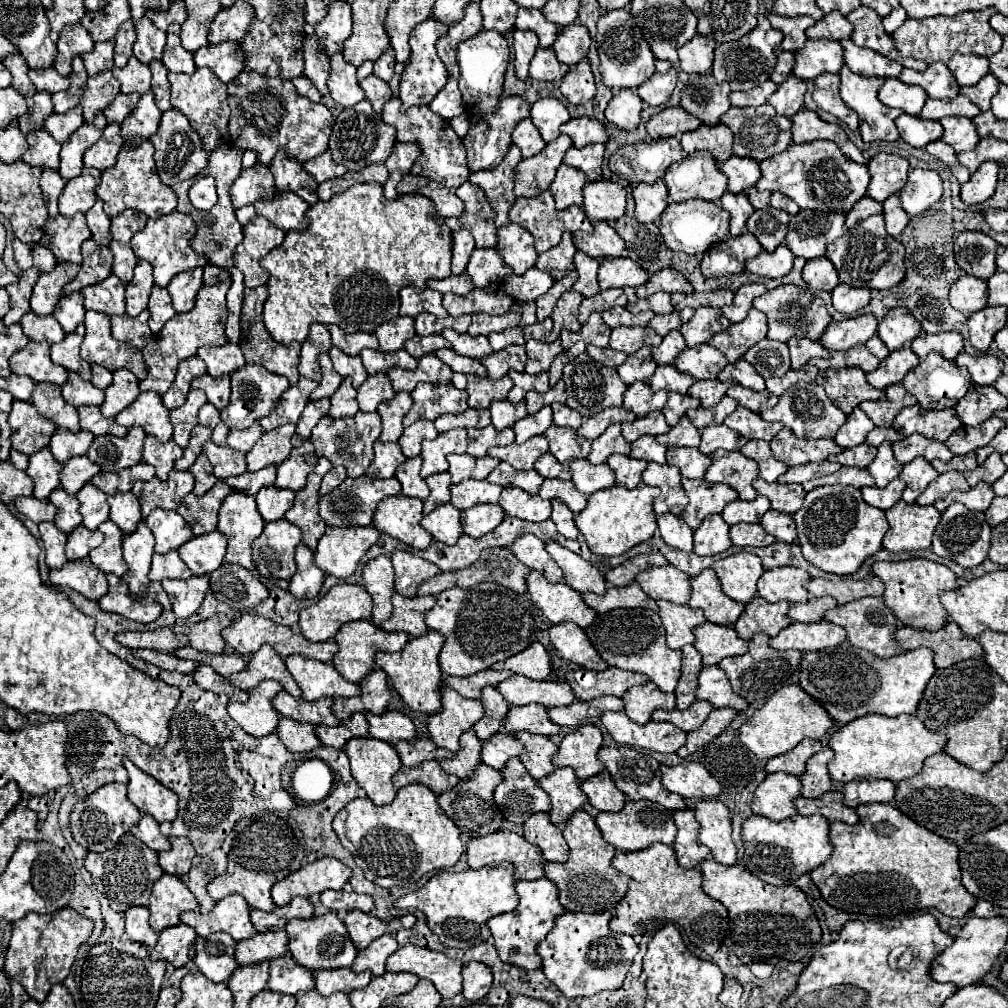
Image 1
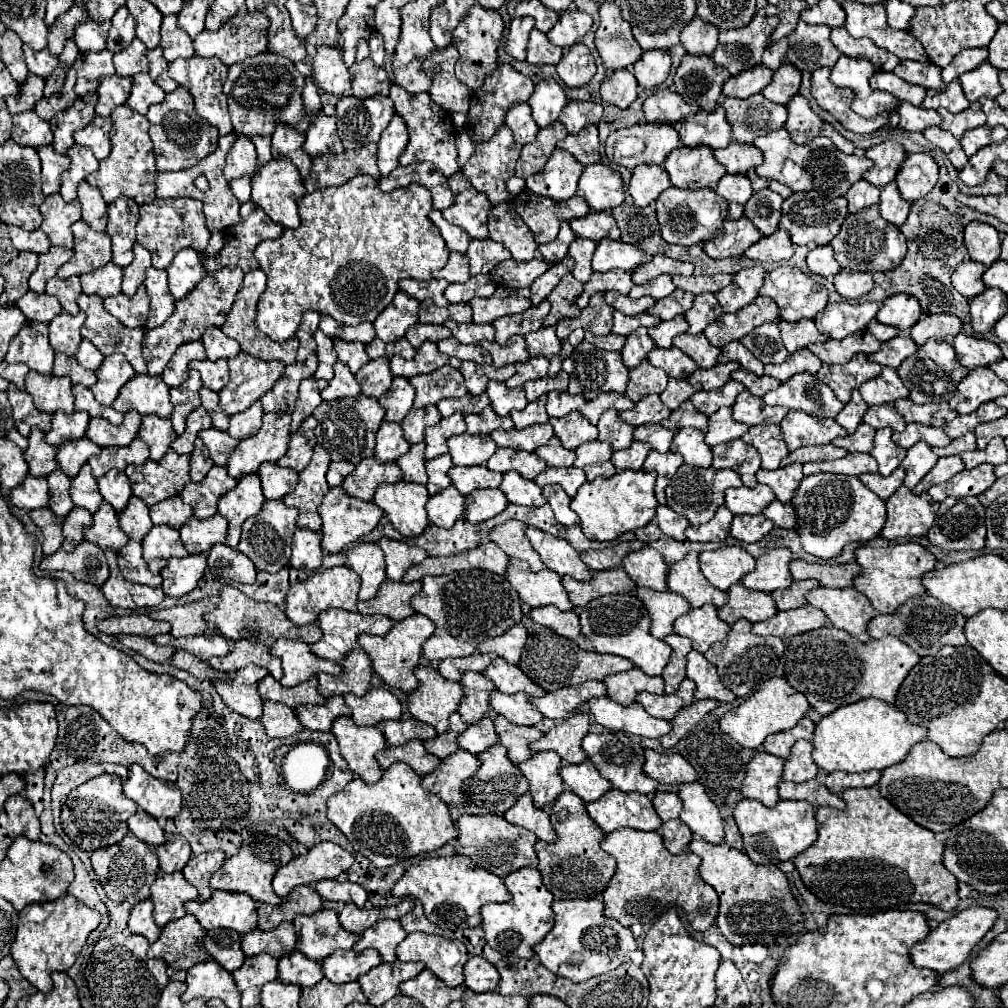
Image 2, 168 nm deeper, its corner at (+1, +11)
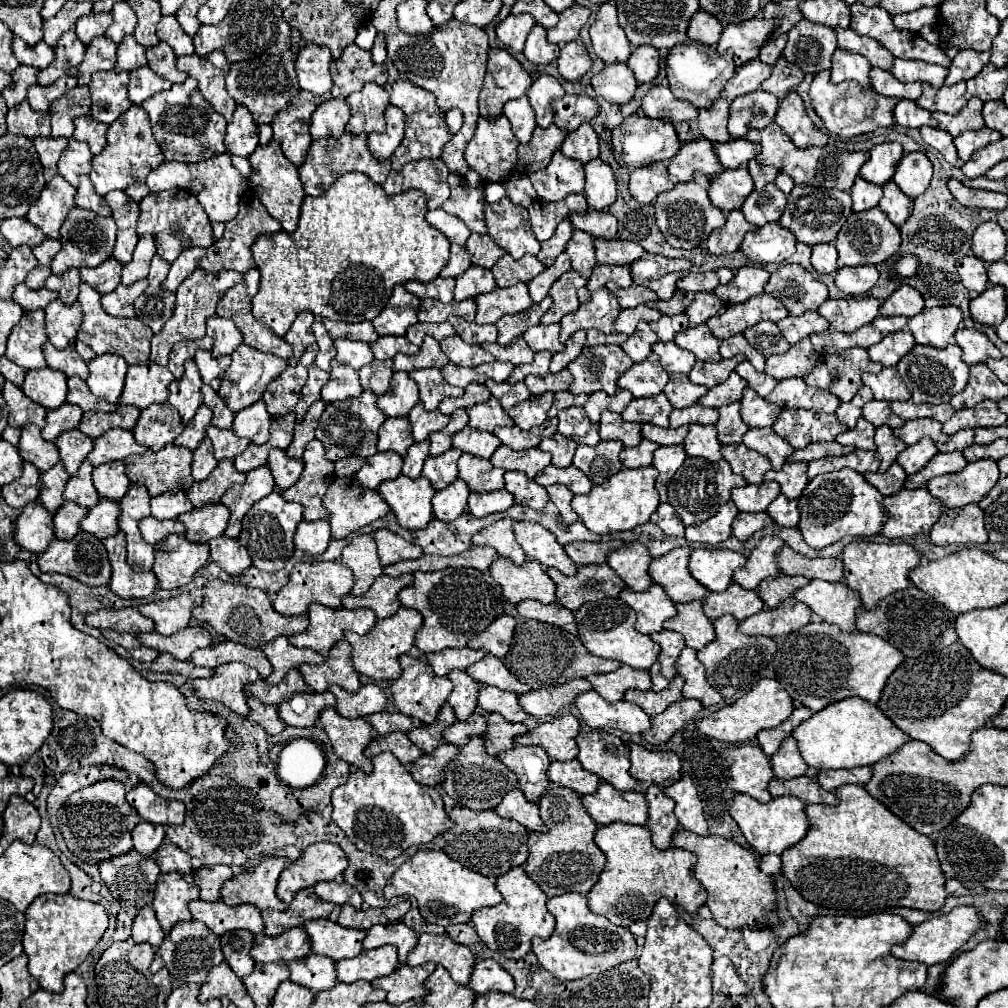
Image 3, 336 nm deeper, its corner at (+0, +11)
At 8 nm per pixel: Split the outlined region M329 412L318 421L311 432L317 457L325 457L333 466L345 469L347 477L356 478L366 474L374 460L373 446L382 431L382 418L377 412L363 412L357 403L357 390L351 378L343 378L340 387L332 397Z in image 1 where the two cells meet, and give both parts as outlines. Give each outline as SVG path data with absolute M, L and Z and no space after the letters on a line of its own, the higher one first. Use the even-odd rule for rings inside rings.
M343 378L340 387L332 397L331 407L327 413L332 419L344 419L344 417L353 417L359 410L357 403L357 390L353 386L351 378Z
M358 410L353 417L344 419L332 419L326 414L312 429L310 441L314 444L317 457L325 457L333 466L343 467L347 477L356 478L366 474L374 460L373 446L379 440L381 431L382 418L377 412Z

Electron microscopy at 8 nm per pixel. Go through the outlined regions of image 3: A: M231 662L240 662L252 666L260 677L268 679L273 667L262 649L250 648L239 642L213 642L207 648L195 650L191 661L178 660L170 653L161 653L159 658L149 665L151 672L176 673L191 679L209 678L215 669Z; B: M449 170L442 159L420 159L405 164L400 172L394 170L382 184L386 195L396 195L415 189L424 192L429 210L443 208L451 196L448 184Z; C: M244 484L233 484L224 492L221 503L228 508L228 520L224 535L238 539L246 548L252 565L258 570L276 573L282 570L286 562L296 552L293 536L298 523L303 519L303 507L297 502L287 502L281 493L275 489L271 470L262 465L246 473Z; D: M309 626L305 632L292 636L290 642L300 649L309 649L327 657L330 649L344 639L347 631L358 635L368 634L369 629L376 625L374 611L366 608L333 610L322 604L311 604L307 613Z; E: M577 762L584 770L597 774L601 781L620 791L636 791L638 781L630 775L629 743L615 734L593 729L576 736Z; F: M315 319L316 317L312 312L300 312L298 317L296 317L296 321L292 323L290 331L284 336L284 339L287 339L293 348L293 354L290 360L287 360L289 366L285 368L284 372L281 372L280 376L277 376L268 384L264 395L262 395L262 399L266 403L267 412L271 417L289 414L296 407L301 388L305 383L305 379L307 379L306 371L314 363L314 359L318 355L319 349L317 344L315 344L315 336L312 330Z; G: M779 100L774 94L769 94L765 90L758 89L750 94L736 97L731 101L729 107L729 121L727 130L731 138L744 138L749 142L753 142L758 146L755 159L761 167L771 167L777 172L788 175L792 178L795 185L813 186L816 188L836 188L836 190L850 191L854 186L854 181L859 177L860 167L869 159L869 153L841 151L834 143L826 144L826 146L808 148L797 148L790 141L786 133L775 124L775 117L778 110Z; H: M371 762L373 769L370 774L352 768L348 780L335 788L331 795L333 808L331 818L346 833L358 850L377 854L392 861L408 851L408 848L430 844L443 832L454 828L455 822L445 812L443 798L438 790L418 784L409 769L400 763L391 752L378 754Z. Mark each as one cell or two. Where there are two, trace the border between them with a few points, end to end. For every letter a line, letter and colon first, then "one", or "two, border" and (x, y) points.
A: two, border (191, 661), (197, 665), (214, 669)
B: one
C: two, border (275, 490), (262, 497), (243, 516), (238, 538)
D: one
E: one
F: two, border (314, 344), (312, 343), (303, 352), (297, 363), (289, 365)
G: two, border (774, 123), (770, 123), (759, 130), (751, 130), (744, 136)
H: one

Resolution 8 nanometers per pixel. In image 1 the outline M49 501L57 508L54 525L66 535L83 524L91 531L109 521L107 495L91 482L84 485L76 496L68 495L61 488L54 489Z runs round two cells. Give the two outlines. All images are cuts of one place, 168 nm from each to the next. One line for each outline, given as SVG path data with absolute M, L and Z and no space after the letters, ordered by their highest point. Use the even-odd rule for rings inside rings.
M92 482L84 485L75 497L79 501L84 527L95 531L101 523L109 521L107 495L99 491Z
M61 488L54 489L49 495L49 501L57 508L54 525L66 535L83 524L83 517L79 511L79 501L73 495L68 495Z

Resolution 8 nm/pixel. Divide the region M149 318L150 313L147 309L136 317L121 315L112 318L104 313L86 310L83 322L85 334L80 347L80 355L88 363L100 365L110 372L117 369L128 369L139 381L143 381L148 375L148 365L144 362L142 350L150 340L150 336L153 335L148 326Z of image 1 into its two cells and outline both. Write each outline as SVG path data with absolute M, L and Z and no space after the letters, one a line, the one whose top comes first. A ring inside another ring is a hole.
M144 309L136 317L128 317L128 315L113 316L110 319L112 337L121 343L128 343L132 347L144 350L145 344L153 335L150 326L148 326L149 318L150 313L147 309Z
M86 310L80 355L88 363L100 365L110 372L128 369L143 381L148 375L148 365L144 362L142 350L114 339L110 319L104 313Z

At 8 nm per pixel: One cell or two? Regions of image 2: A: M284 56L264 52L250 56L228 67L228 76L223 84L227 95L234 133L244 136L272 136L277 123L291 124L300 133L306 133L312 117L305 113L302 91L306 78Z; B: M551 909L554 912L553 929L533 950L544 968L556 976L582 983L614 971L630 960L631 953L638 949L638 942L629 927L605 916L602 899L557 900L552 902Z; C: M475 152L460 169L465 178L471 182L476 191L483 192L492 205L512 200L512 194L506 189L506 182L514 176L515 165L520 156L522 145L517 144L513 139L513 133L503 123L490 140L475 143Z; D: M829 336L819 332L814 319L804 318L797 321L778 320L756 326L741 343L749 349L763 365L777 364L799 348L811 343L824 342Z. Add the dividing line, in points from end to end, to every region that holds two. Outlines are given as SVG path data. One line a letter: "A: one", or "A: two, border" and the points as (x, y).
A: one
B: one
C: one
D: two, border (777, 322), (783, 345), (789, 353)

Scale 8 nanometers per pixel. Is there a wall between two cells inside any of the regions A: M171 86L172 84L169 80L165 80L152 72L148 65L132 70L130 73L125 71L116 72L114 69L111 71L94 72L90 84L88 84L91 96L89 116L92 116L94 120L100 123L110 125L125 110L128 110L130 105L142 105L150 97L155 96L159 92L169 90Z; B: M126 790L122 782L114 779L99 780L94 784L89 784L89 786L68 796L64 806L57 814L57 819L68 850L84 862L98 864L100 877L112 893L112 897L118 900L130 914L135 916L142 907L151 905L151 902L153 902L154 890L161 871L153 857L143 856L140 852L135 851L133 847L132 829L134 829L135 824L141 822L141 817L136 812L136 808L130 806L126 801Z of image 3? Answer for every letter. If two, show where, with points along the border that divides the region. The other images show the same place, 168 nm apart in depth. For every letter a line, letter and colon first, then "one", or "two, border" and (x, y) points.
A: two, border (129, 73), (126, 93), (131, 104)
B: two, border (132, 847), (125, 853), (101, 859), (97, 863)

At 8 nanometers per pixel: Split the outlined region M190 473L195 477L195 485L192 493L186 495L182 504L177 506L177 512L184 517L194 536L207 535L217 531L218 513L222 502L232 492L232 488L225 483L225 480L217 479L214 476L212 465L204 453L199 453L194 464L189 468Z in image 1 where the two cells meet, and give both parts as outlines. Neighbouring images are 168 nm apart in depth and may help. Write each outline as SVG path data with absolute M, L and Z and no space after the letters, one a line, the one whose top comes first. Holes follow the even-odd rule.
M202 452L198 454L198 458L189 470L195 477L195 485L192 493L196 496L204 495L217 481L208 457Z
M217 479L213 487L204 495L190 493L184 497L177 512L184 517L194 536L207 535L217 531L218 513L222 502L232 492L225 480Z

